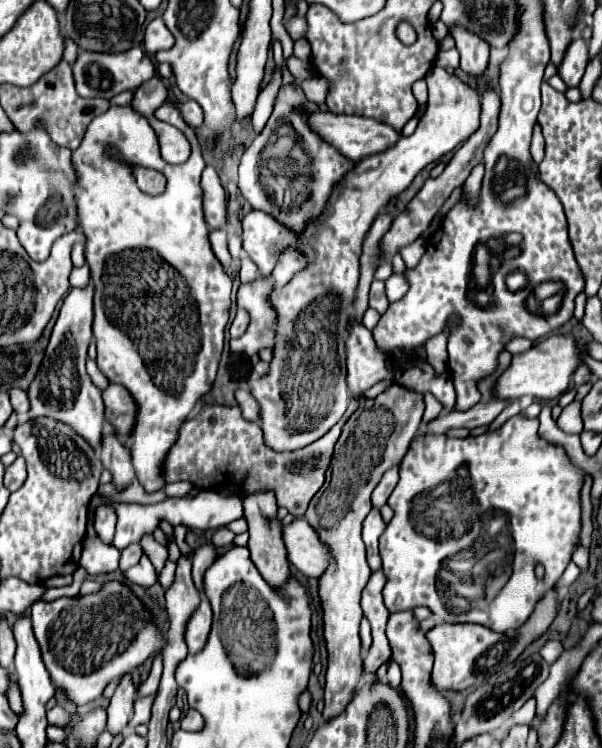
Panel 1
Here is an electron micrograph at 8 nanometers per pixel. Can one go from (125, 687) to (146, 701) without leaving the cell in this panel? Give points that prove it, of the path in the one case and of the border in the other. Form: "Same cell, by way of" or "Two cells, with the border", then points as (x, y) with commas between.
Two cells, with the border (129, 730), (129, 723), (131, 717), (133, 717), (135, 701), (137, 700), (138, 696)

